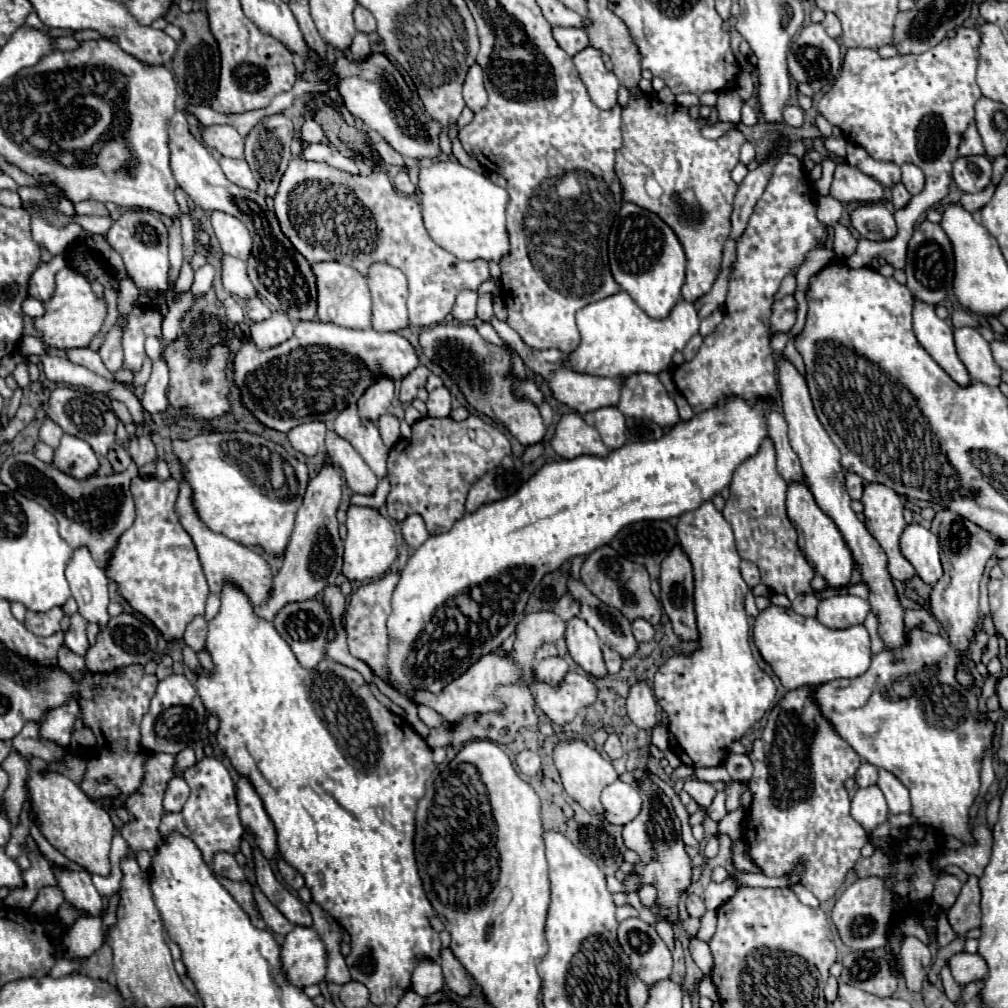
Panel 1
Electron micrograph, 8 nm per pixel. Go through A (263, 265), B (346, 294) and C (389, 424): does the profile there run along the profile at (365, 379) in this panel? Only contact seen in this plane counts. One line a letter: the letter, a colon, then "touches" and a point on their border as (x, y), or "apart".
A: touches (305, 320)
B: touches (342, 325)
C: apart

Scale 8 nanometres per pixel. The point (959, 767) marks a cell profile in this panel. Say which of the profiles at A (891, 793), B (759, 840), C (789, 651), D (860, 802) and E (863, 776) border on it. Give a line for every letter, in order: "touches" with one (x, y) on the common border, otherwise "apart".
A: touches (905, 787)
B: touches (833, 725)
C: touches (848, 678)
D: touches (880, 824)
E: touches (870, 763)

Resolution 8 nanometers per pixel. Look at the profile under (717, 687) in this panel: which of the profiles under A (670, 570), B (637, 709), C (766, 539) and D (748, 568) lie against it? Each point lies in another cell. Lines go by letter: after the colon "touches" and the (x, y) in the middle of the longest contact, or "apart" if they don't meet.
A: touches (693, 588)
B: touches (655, 698)
C: touches (732, 534)
D: touches (742, 577)

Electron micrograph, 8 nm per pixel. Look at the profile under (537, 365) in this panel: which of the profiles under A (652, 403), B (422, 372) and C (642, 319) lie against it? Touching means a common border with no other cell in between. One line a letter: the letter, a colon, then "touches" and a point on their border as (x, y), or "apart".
A: touches (620, 392)
B: apart
C: touches (588, 373)

